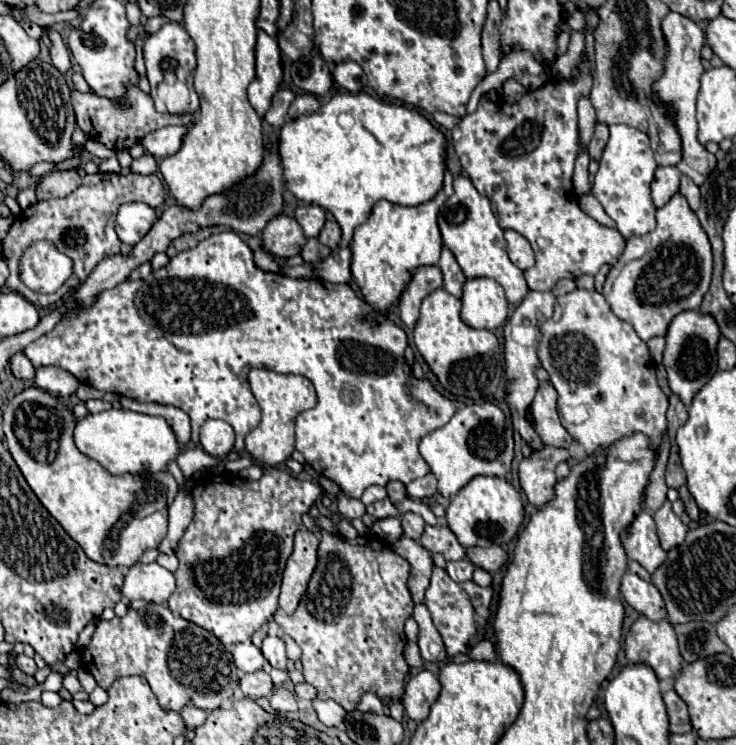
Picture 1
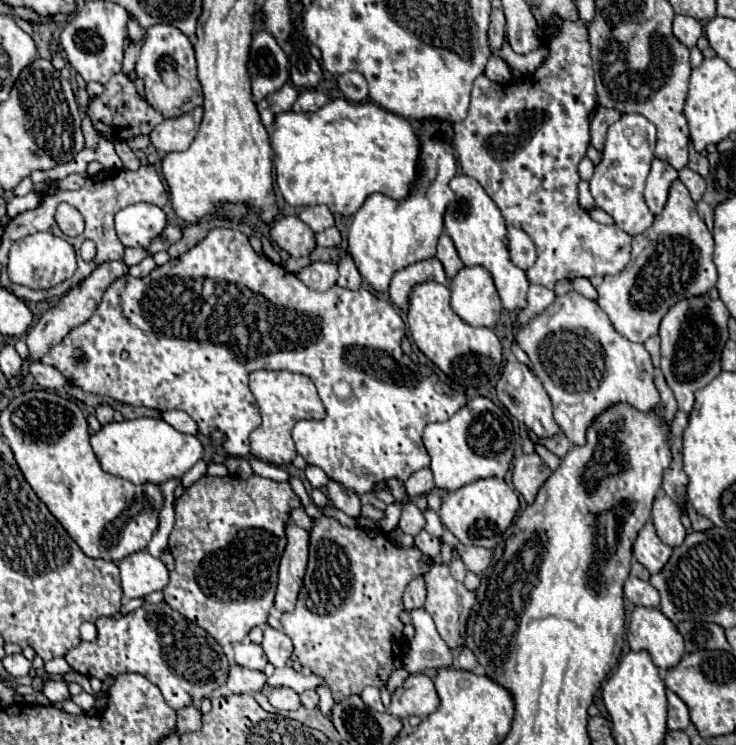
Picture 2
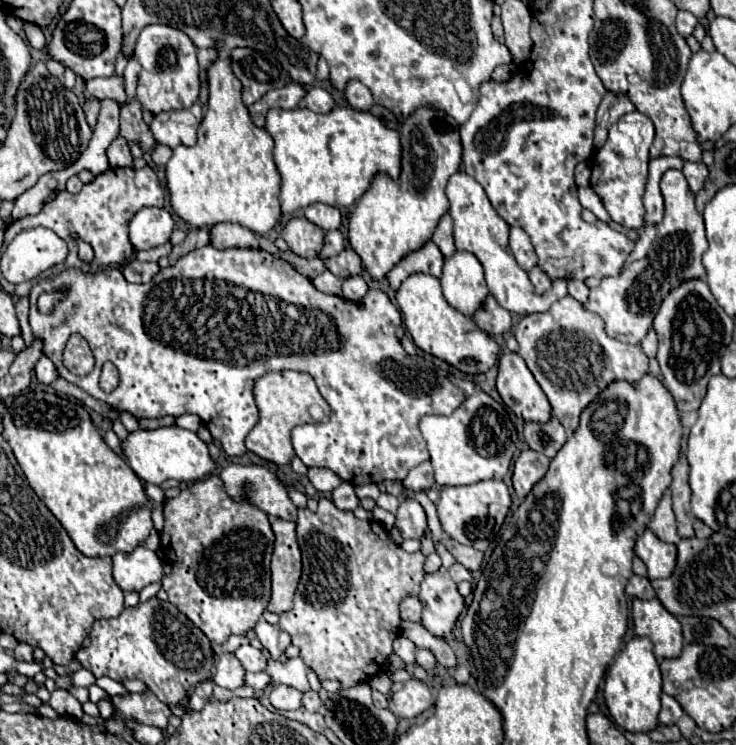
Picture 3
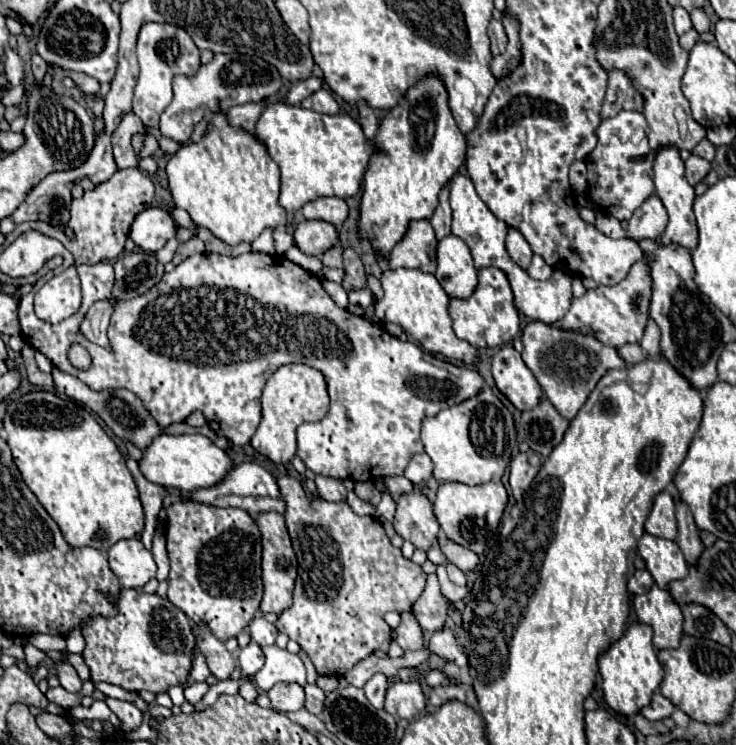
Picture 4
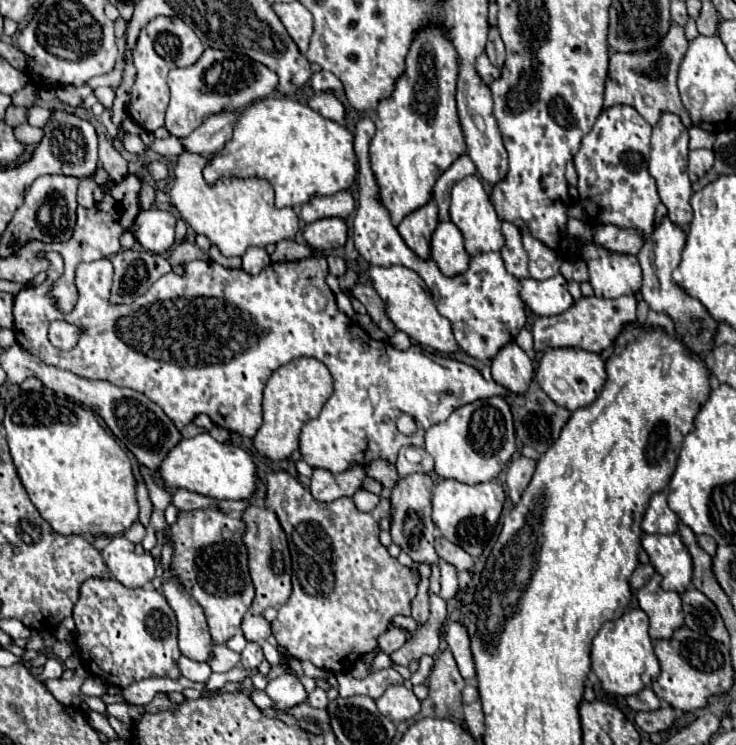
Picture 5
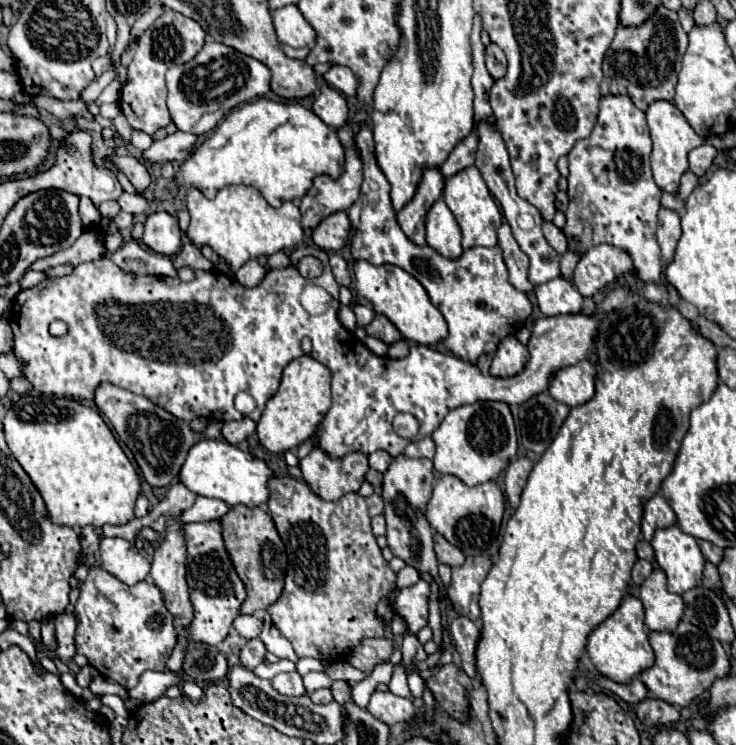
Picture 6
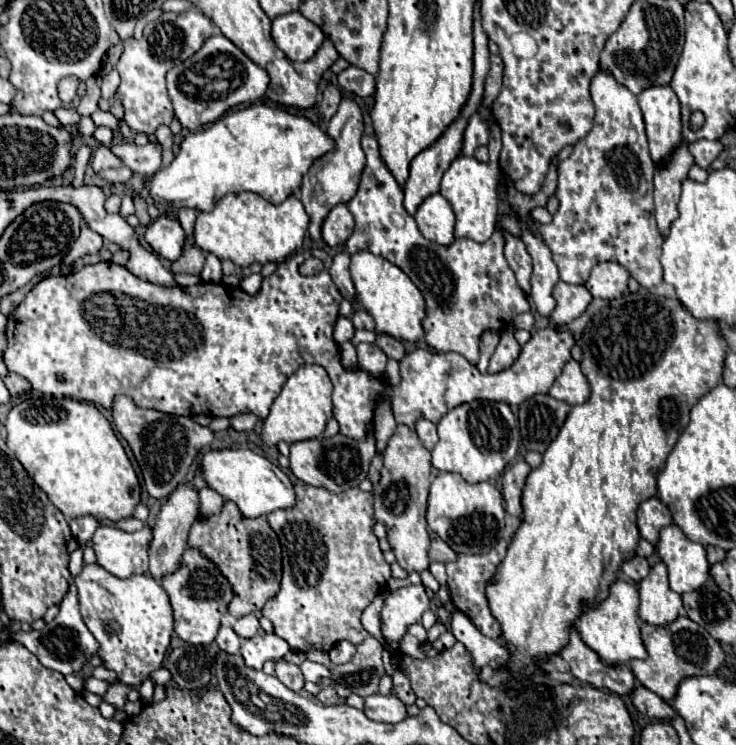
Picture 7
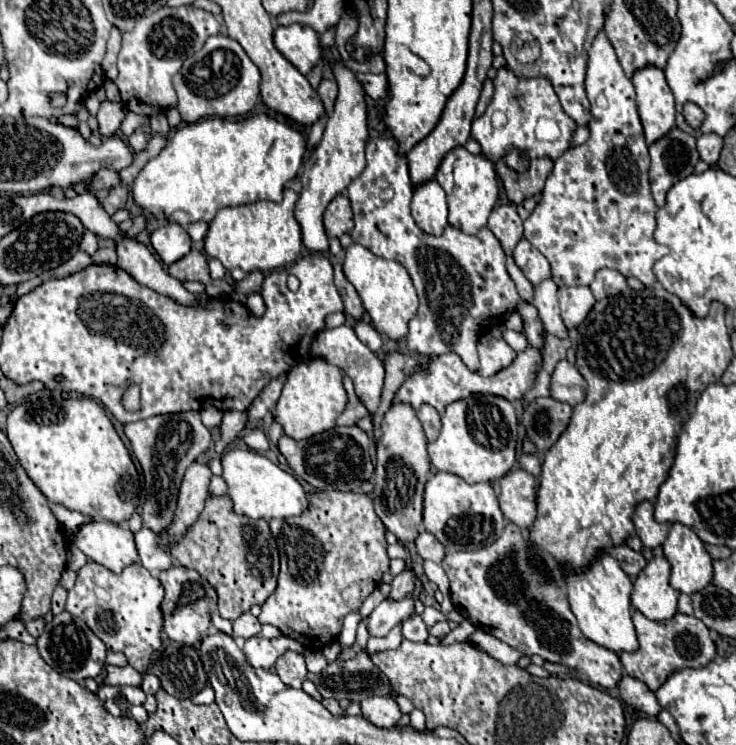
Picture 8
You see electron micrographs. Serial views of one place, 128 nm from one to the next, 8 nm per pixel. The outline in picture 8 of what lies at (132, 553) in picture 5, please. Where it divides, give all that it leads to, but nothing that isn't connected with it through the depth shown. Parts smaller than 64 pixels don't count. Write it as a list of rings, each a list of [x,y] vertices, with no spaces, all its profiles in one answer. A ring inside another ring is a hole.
[[[88,522],[76,536],[74,544],[94,562],[120,574],[126,566],[138,562],[134,534],[112,522]]]

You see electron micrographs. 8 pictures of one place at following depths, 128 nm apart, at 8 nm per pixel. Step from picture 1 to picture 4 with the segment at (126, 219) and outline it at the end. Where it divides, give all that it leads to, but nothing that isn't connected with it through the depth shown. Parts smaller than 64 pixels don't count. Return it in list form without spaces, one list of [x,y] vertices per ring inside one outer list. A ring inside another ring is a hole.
[[[158,206],[140,212],[134,218],[130,230],[130,238],[134,240],[134,244],[146,252],[160,250],[170,238],[174,238],[174,234],[176,226],[172,216]]]

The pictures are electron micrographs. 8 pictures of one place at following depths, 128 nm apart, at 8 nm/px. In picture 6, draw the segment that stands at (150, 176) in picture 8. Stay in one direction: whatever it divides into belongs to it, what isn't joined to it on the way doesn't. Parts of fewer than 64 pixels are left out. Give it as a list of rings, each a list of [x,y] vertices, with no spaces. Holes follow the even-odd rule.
[[[258,98],[234,108],[224,124],[194,150],[184,162],[176,184],[184,188],[196,186],[208,198],[230,184],[246,184],[258,188],[266,202],[274,208],[286,200],[300,200],[312,188],[316,174],[340,178],[344,172],[344,146],[338,132],[326,126],[312,110],[298,102],[276,102]]]

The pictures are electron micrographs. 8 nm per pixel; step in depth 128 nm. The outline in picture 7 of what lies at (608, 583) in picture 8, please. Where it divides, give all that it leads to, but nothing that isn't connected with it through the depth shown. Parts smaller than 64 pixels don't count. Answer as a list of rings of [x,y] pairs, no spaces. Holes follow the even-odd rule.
[[[616,580],[610,586],[610,596],[600,604],[600,608],[586,610],[578,618],[578,634],[584,644],[594,650],[602,662],[608,666],[626,666],[630,660],[646,660],[648,652],[640,634],[640,616],[638,616],[640,596],[634,586],[624,580]]]

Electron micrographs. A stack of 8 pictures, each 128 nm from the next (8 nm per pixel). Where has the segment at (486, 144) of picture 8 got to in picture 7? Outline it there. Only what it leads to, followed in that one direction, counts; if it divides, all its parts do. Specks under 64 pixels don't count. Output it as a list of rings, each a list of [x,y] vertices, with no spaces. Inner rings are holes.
[[[472,114],[472,118],[468,118],[468,126],[464,130],[464,140],[462,140],[462,152],[460,154],[474,156],[476,148],[486,146],[486,144],[488,144],[488,126],[478,114]]]

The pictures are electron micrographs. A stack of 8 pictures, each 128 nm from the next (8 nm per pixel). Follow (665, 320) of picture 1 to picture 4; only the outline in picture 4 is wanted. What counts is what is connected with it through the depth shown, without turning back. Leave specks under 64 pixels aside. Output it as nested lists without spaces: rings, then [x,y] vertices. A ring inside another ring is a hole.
[[[662,148],[656,154],[654,184],[656,184],[656,194],[668,212],[666,230],[664,234],[660,234],[660,238],[656,238],[656,242],[676,242],[676,246],[692,250],[692,246],[696,246],[696,218],[692,218],[692,198],[696,198],[696,194],[694,188],[684,178],[684,162],[680,160],[676,148]],[[648,254],[632,264],[628,276],[616,286],[598,286],[594,290],[586,290],[584,296],[572,300],[568,314],[554,322],[554,326],[580,330],[582,334],[596,334],[604,344],[624,346],[638,342],[644,334],[644,326],[648,322],[648,306],[652,300],[652,276],[648,274]]]

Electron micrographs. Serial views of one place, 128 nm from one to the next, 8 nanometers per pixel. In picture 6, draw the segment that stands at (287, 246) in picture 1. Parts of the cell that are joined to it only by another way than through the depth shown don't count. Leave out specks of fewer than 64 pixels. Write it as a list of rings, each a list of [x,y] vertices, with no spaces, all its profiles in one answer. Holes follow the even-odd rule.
[[[336,212],[328,218],[324,218],[316,230],[312,232],[312,240],[316,246],[328,252],[338,252],[344,248],[348,242],[348,232],[350,232],[350,220],[346,212]]]

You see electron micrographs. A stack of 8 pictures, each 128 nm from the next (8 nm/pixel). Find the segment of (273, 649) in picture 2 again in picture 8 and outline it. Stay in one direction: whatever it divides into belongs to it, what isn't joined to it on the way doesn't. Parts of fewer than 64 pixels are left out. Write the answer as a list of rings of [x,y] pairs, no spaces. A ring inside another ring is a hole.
[[[246,612],[246,614],[242,614],[240,618],[236,618],[234,622],[234,638],[252,638],[252,636],[256,636],[256,634],[260,634],[260,622],[258,622],[258,618],[254,618],[250,612]]]

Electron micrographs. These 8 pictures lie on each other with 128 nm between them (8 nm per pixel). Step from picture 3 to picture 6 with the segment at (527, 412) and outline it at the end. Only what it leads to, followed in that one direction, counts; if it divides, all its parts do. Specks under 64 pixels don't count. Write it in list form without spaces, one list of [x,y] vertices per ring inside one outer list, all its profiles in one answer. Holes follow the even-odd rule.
[[[506,336],[494,354],[490,374],[498,378],[510,378],[520,374],[528,362],[528,348],[522,346],[516,336]]]

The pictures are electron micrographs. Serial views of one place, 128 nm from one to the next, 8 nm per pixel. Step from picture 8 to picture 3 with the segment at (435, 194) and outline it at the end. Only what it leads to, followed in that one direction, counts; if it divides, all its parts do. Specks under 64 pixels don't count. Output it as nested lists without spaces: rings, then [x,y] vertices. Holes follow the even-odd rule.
[[[456,252],[452,258],[444,260],[440,282],[446,302],[468,318],[484,308],[490,294],[480,260],[468,252]]]

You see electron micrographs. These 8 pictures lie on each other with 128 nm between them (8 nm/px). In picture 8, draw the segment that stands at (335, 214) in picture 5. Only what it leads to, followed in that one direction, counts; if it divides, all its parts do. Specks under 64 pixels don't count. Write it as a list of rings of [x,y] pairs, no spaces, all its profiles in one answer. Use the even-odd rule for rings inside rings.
[[[336,62],[334,76],[336,76],[338,88],[340,88],[338,100],[336,100],[332,116],[326,122],[322,142],[302,164],[302,170],[300,170],[302,192],[300,192],[300,200],[296,204],[296,220],[302,230],[302,242],[306,248],[316,250],[316,252],[328,250],[328,236],[322,226],[322,214],[324,214],[326,206],[338,194],[342,194],[348,188],[348,184],[362,174],[362,170],[366,166],[364,146],[368,140],[368,126],[366,126],[364,90],[362,90],[360,82],[356,80],[356,76],[348,68],[344,68],[342,62]]]

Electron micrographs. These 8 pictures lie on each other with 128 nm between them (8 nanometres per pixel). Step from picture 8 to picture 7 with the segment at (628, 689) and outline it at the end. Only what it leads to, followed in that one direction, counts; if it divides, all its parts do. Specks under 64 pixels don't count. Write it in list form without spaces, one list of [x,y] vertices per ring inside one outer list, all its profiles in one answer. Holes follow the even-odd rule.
[[[640,684],[632,690],[632,702],[638,712],[642,712],[650,718],[670,720],[676,716],[676,710],[672,710],[672,706],[668,706],[668,702],[664,702],[660,696],[652,694],[648,688],[644,688]]]

